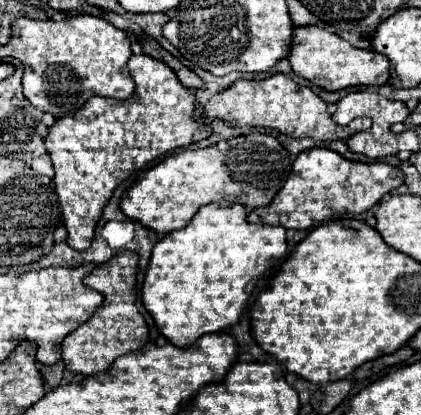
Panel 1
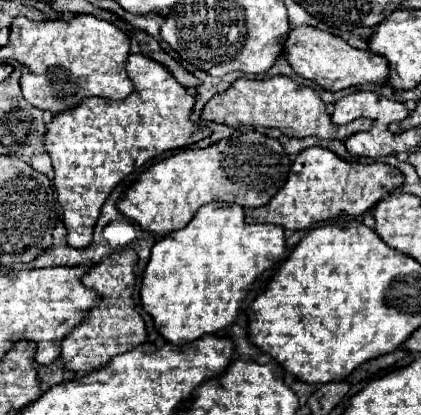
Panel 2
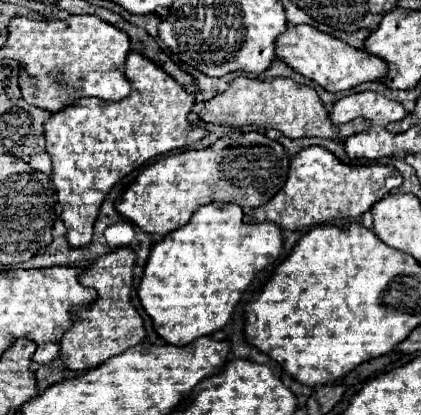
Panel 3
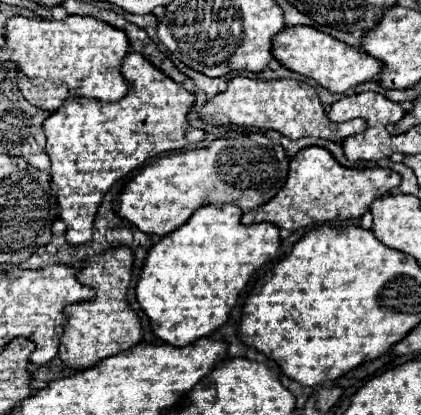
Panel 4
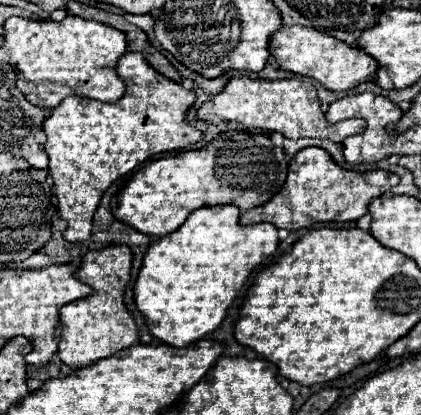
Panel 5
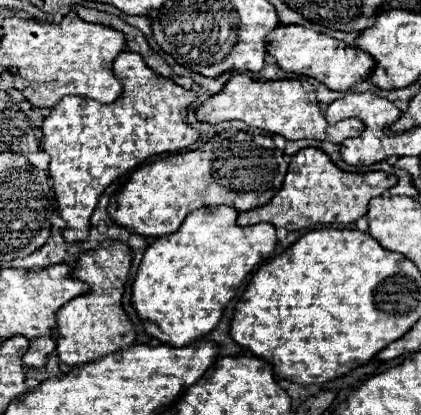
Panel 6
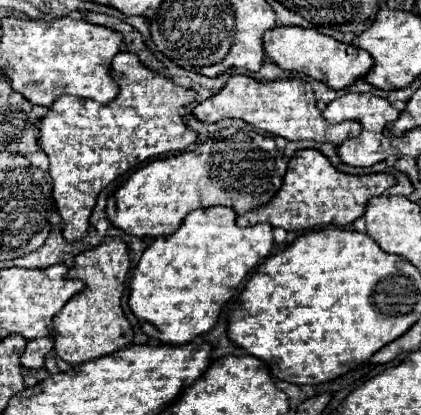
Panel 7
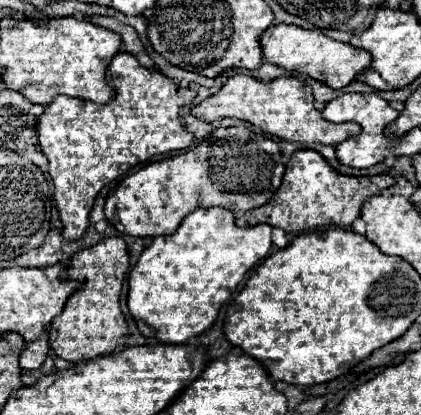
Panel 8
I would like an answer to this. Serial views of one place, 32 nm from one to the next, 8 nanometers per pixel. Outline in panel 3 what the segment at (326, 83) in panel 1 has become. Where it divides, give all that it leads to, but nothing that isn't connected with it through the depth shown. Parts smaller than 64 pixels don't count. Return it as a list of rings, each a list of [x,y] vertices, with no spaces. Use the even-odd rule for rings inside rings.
[[[288,26],[284,30],[284,36],[274,42],[276,44],[276,56],[286,62],[294,72],[302,74],[308,80],[318,82],[328,92],[344,92],[350,90],[362,82],[370,80],[382,80],[386,72],[386,64],[364,50],[352,48],[346,42],[320,32],[312,26]]]

